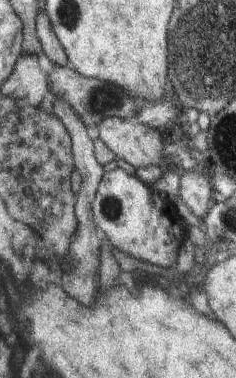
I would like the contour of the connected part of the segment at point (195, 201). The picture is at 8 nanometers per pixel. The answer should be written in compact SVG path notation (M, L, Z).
M199 171L185 172L179 177L178 196L198 218L204 220L210 206L210 184Z

